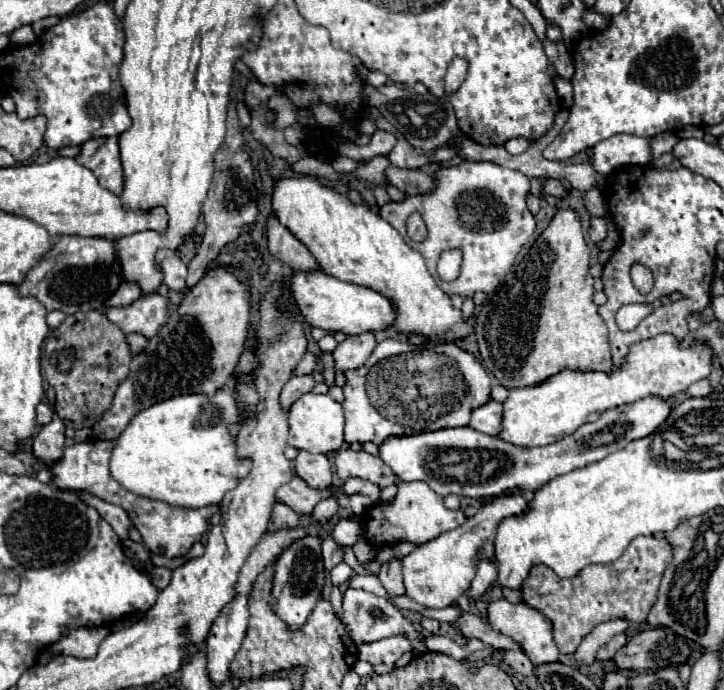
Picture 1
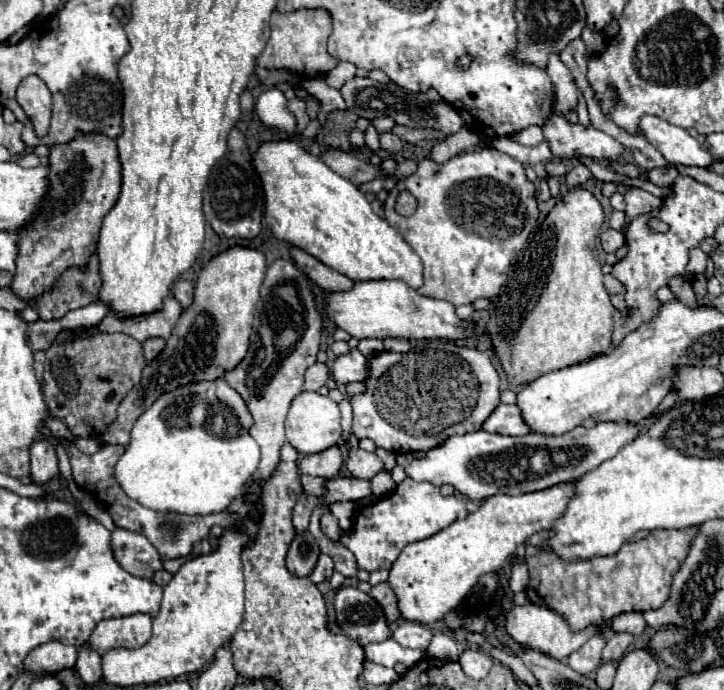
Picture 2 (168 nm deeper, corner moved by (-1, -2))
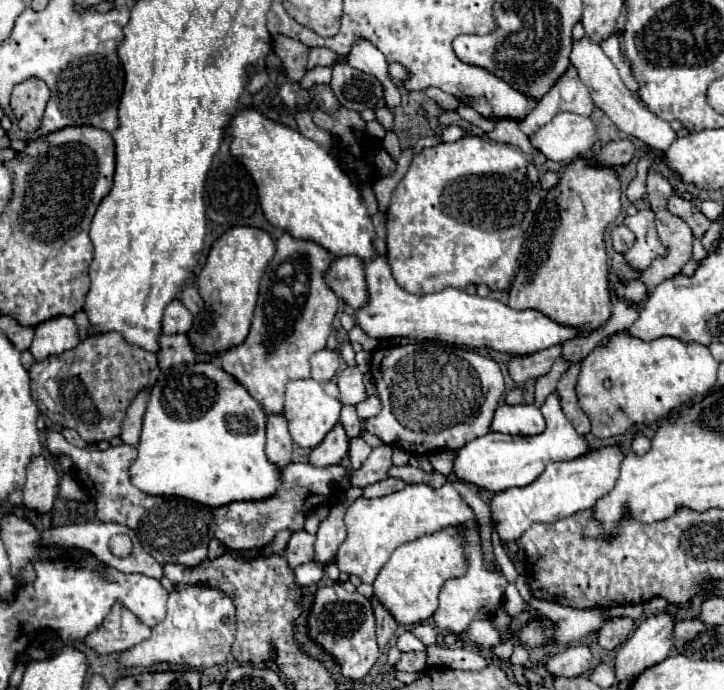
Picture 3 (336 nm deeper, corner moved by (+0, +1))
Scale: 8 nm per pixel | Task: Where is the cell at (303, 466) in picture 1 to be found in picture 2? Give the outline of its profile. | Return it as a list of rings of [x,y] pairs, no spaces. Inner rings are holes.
[[[330,447],[316,455],[306,455],[298,465],[300,473],[324,479],[332,479],[334,475],[338,475],[340,467],[342,467],[342,453],[338,447]]]

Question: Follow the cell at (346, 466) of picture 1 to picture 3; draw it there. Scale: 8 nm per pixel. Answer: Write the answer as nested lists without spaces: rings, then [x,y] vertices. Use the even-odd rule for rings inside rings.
[[[361,436],[351,438],[351,446],[349,446],[349,462],[351,462],[351,470],[357,470],[357,468],[365,462],[365,458],[369,456],[369,452],[371,452],[371,446],[369,446]]]

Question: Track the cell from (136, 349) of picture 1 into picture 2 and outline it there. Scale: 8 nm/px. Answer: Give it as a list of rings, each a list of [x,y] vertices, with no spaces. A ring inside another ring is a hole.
[[[146,339],[142,343],[142,353],[146,361],[152,361],[164,349],[164,339]]]

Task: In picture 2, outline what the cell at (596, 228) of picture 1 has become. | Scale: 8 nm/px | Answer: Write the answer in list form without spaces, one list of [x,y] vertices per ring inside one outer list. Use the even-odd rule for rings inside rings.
[[[608,229],[608,231],[604,231],[600,235],[600,243],[602,243],[606,253],[614,253],[624,243],[624,235],[620,231],[616,231],[616,229]]]

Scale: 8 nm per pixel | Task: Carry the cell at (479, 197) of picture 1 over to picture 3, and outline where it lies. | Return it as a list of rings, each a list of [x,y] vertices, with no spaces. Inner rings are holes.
[[[463,136],[457,142],[441,142],[433,148],[423,148],[411,162],[407,174],[403,176],[403,180],[399,182],[399,186],[393,192],[389,210],[387,210],[387,260],[391,264],[393,270],[393,278],[397,280],[397,284],[411,294],[433,294],[433,292],[441,292],[447,286],[465,290],[469,284],[487,284],[491,290],[508,289],[517,267],[518,258],[521,254],[522,244],[529,222],[533,220],[533,214],[537,210],[539,204],[539,192],[537,188],[531,184],[531,180],[527,178],[527,156],[519,150],[519,148],[509,148],[509,144],[497,143],[491,140],[483,140],[478,136]]]

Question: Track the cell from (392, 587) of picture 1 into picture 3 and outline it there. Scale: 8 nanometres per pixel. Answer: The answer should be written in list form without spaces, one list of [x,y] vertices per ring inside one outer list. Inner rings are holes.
[[[371,598],[371,604],[373,604],[373,610],[375,610],[375,620],[377,620],[377,644],[379,644],[379,648],[385,648],[385,646],[391,642],[391,638],[395,636],[399,624],[397,624],[395,618],[381,606],[379,600]]]

